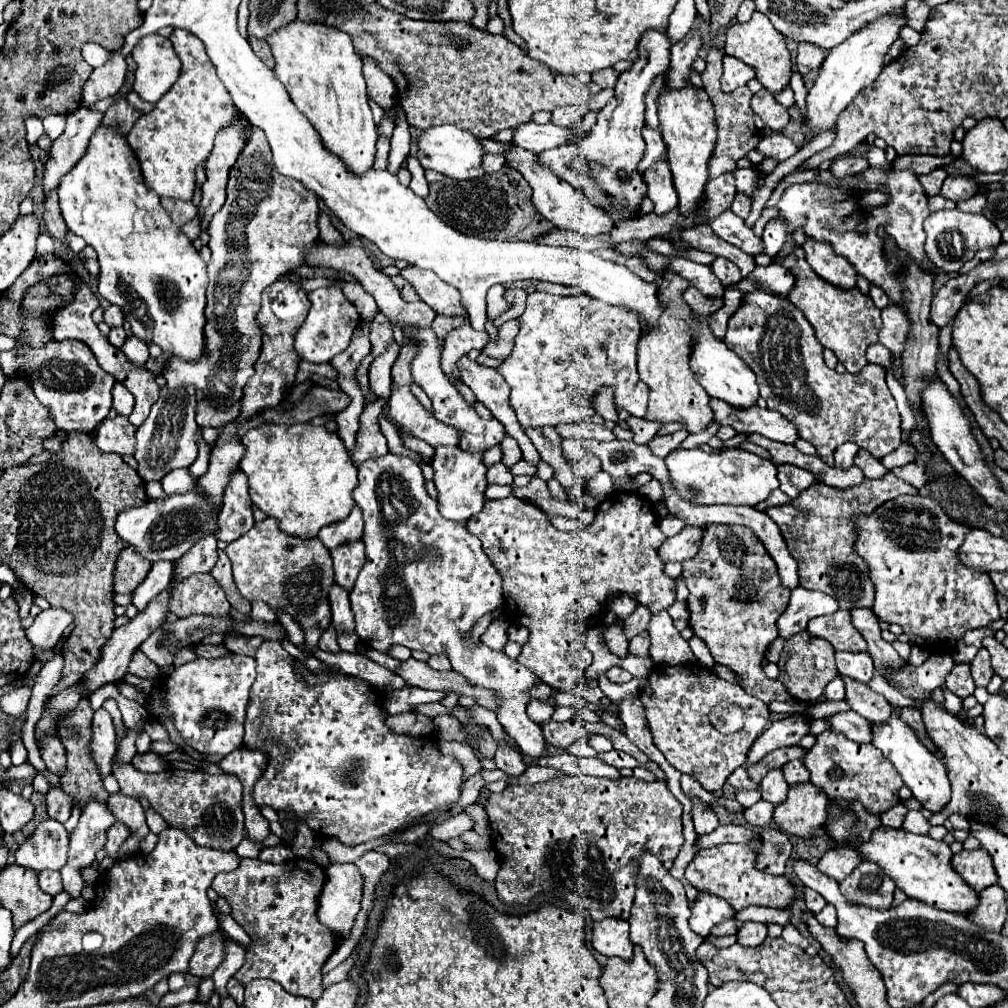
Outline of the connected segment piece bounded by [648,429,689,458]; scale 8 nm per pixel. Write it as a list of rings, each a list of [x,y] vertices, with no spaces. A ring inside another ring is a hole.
[[[682,429],[672,434],[655,436],[648,446],[655,456],[665,458],[672,450],[679,447],[688,435],[687,430]]]

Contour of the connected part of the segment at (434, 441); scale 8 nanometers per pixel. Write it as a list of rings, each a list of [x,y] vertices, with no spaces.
[[[407,334],[403,336],[403,346],[401,346],[401,354],[399,358],[395,360],[391,369],[392,380],[395,383],[395,390],[389,400],[389,420],[393,420],[395,424],[399,424],[407,434],[415,436],[415,438],[421,438],[425,440],[427,444],[431,446],[439,446],[439,444],[451,444],[451,446],[457,446],[459,444],[459,432],[455,432],[453,426],[447,426],[443,422],[439,422],[431,412],[427,412],[419,400],[413,396],[411,392],[411,384],[413,384],[413,378],[411,378],[411,358],[415,358],[415,346],[411,346],[411,342],[407,342]]]

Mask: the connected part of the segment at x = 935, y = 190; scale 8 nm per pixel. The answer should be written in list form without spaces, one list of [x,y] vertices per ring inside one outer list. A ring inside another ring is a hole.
[[[937,168],[937,170],[933,170],[931,174],[919,176],[919,182],[921,182],[921,186],[925,188],[925,192],[927,192],[929,196],[935,196],[935,194],[939,194],[945,178],[947,178],[947,172],[945,172],[943,168]]]

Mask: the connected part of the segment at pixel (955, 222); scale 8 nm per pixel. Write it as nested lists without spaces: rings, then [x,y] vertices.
[[[957,208],[933,212],[925,220],[925,234],[927,234],[925,252],[927,252],[929,260],[945,272],[957,272],[967,260],[971,260],[975,256],[977,250],[993,248],[993,246],[1001,244],[999,228],[991,220],[987,220],[983,214],[967,214]]]

